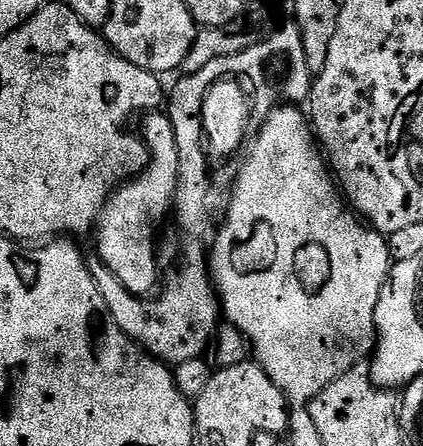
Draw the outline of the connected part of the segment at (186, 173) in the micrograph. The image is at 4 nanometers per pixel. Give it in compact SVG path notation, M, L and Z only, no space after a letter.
M288 24L281 30L280 27L273 29L267 40L254 44L254 48L246 48L246 52L238 52L238 56L222 56L222 60L210 60L210 64L206 64L206 68L201 68L199 72L180 76L176 87L167 95L166 113L174 128L180 169L174 219L176 218L181 230L180 247L168 266L168 275L163 275L159 293L149 297L132 295L111 274L106 264L96 260L90 266L94 280L106 300L108 311L112 313L120 331L165 364L201 357L211 344L216 327L222 322L220 295L216 293L212 281L206 242L204 246L204 237L208 234L208 174L204 171L206 141L203 102L208 89L219 80L245 80L244 78L252 78L250 90L254 95L254 118L257 123L263 124L281 100L288 104L307 103L312 93L314 75L310 64L306 64L300 29L295 24Z

